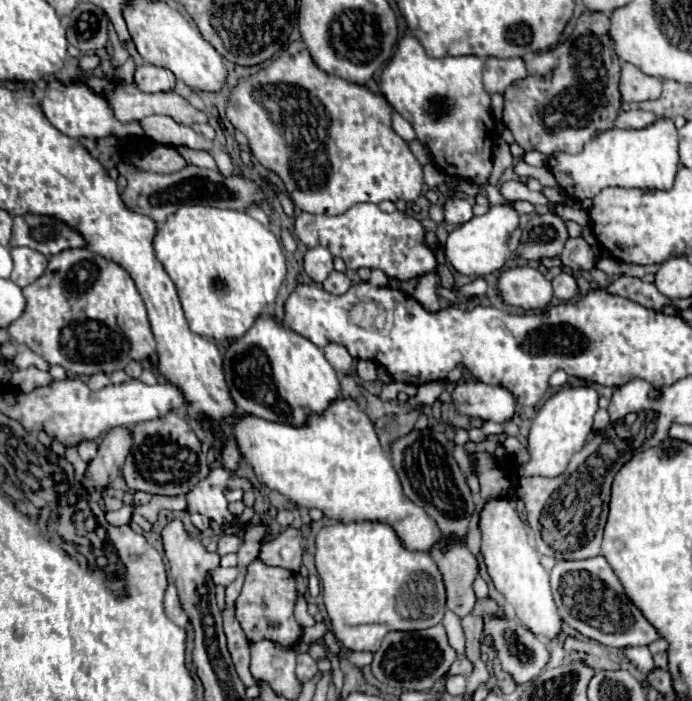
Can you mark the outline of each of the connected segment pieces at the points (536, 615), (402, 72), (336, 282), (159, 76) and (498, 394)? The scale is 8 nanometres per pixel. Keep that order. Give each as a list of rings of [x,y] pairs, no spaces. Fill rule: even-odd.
[[[508,498],[488,500],[480,510],[478,526],[482,532],[482,556],[496,590],[512,604],[516,616],[534,634],[544,634],[548,638],[560,634],[562,620],[552,600],[548,572],[542,568],[538,552],[530,546],[526,526],[522,524],[514,504]]]
[[[404,36],[380,78],[380,92],[414,126],[418,140],[430,150],[436,166],[446,176],[470,180],[478,186],[488,182],[494,146],[490,94],[482,86],[482,68],[484,60],[478,56],[430,58],[414,36]]]
[[[330,272],[330,276],[324,280],[324,290],[326,292],[330,292],[330,294],[336,294],[336,296],[340,296],[340,294],[344,294],[344,292],[348,292],[348,288],[352,286],[352,282],[348,280],[348,276],[346,274],[342,274],[342,272]]]
[[[144,64],[136,68],[134,82],[142,92],[168,92],[174,88],[176,78],[170,70],[164,70],[152,64]]]
[[[460,382],[452,392],[454,408],[468,418],[506,422],[514,416],[514,396],[500,386],[484,382]]]

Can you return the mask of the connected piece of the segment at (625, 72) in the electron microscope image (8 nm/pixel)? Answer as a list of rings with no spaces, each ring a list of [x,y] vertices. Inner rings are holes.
[[[624,62],[620,78],[620,94],[624,102],[644,102],[656,100],[662,94],[662,80],[640,72],[636,66]]]

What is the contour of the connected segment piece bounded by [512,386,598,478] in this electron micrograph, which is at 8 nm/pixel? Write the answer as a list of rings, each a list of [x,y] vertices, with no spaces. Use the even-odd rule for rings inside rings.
[[[562,388],[540,408],[538,416],[532,422],[528,436],[530,460],[512,472],[518,476],[544,476],[556,478],[564,468],[568,468],[570,458],[586,444],[588,434],[592,432],[594,414],[598,410],[598,392],[594,388]]]

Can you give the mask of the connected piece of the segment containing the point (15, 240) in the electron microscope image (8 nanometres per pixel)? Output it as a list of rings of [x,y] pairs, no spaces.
[[[40,214],[16,216],[10,242],[14,246],[26,246],[38,250],[44,256],[54,256],[60,254],[62,250],[88,246],[84,236],[76,232],[72,226],[68,226],[58,218]]]

